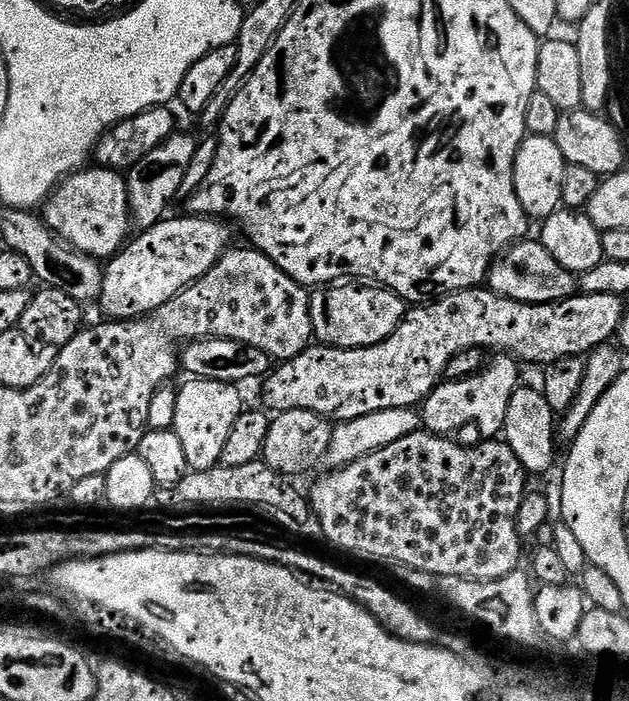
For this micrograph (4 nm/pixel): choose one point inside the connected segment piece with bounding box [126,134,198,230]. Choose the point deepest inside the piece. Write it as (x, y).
(152, 185)

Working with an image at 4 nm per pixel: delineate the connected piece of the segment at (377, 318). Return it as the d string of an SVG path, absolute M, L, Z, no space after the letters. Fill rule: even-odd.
M337 282L331 286L320 286L311 293L310 296L310 311L312 313L312 335L321 345L330 348L369 348L375 344L382 343L383 340L388 340L394 334L394 330L406 318L406 302L402 297L396 295L383 286L373 286L368 282Z

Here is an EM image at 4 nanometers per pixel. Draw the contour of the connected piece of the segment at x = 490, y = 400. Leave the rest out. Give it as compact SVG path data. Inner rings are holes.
M507 354L495 358L497 360L477 376L468 376L465 380L445 379L437 384L422 405L422 424L427 431L448 438L456 434L452 432L460 432L473 424L484 438L496 438L503 433L510 398L522 384L521 365Z

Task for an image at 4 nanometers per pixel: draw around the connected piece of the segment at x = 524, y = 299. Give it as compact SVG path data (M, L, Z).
M525 238L512 245L493 263L488 271L487 287L497 296L505 296L523 304L553 304L555 300L567 300L569 296L577 295L577 277L567 272L539 242Z

